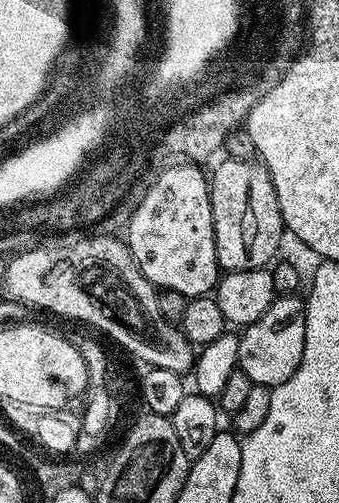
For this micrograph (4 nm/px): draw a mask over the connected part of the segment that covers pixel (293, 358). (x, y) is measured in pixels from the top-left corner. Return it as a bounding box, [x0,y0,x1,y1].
[239,295,306,387]

